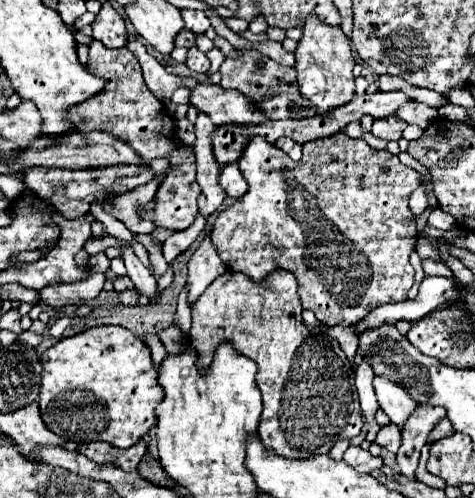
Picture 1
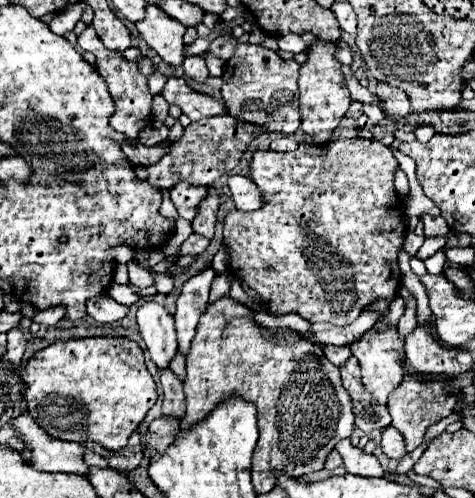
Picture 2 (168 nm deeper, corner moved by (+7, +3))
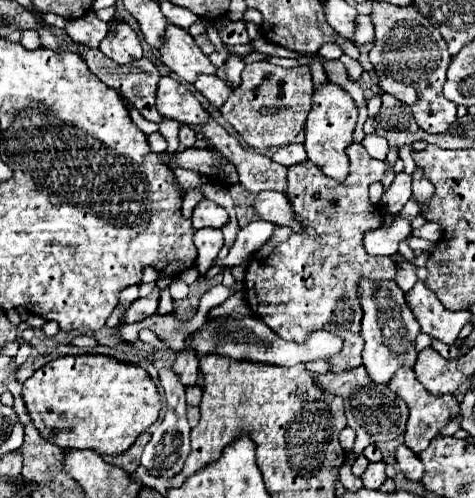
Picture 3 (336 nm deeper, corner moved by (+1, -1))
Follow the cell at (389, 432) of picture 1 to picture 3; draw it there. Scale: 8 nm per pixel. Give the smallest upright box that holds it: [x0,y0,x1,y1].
[395,444,423,480]

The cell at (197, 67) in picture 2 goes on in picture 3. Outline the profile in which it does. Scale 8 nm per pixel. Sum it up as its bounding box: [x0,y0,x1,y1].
[193,74,231,108]

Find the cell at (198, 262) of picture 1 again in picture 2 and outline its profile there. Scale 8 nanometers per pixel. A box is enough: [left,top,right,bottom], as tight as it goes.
[175,268,215,354]

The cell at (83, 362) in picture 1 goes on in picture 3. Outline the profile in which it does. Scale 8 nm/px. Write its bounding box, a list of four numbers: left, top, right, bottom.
[23,354,161,454]

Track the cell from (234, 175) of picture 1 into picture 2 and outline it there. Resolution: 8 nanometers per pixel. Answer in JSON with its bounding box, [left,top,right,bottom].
[229,176,265,212]

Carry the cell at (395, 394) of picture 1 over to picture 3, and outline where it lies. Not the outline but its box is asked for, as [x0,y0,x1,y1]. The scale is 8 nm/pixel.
[359,280,419,384]

